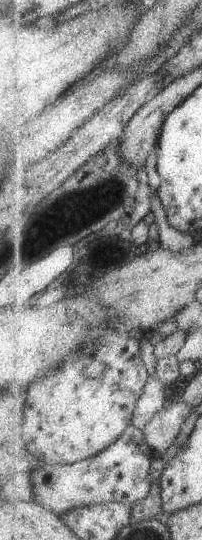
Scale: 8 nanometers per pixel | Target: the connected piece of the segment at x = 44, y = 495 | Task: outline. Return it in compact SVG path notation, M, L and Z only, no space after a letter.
M130 425L123 435L114 444L89 459L69 465L40 465L32 472L34 500L52 511L63 514L74 507L83 507L91 504L122 503L134 506L139 500L151 494L153 478L150 476L150 464L154 459L154 450L147 443L146 435L141 428Z

